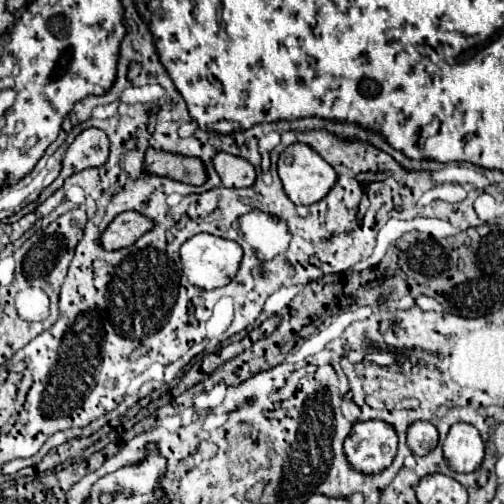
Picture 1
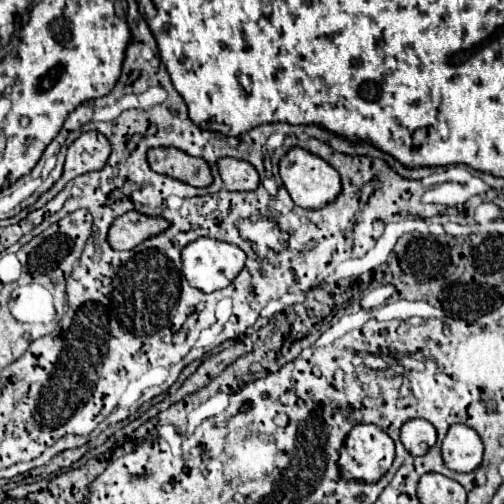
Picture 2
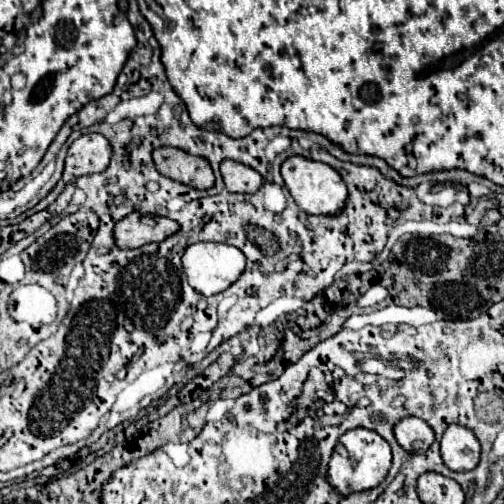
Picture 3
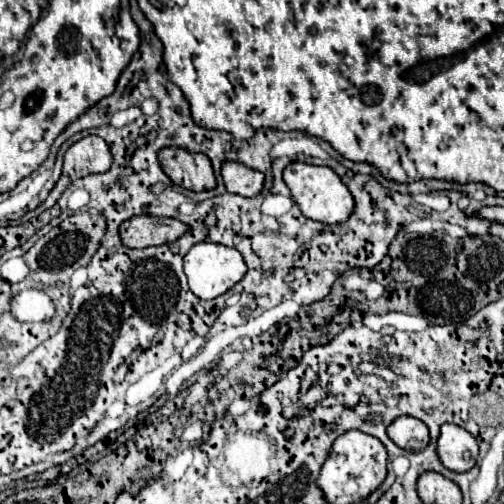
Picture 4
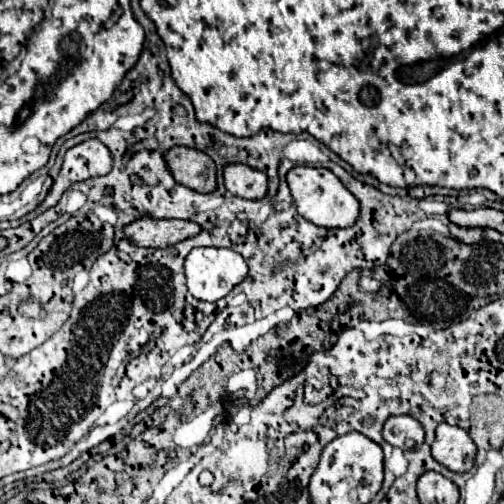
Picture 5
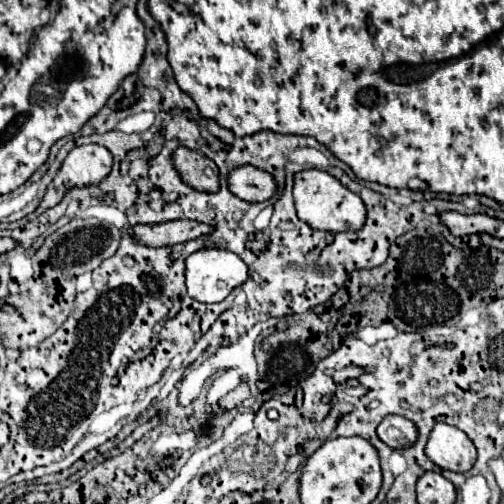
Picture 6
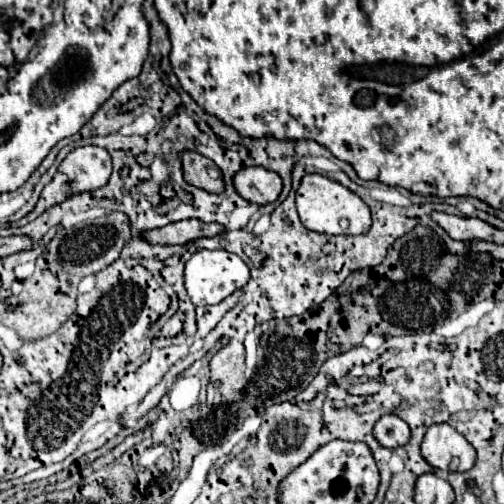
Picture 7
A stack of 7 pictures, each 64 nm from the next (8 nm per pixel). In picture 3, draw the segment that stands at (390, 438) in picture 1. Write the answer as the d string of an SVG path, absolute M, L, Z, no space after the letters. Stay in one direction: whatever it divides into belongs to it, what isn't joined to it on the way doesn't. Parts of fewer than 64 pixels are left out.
M354 428L348 430L336 444L332 458L328 462L326 480L340 496L350 496L354 492L364 492L370 488L376 488L386 478L392 464L392 452L390 444L378 436L376 432L368 432L366 428Z

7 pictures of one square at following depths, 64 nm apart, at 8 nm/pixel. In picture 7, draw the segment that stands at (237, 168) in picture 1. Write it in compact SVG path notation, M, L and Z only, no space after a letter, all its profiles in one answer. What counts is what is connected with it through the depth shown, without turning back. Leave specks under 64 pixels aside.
M260 166L242 168L234 176L234 184L236 184L238 194L244 196L244 200L258 204L258 206L266 206L266 204L274 202L282 192L280 176L272 170L260 168Z

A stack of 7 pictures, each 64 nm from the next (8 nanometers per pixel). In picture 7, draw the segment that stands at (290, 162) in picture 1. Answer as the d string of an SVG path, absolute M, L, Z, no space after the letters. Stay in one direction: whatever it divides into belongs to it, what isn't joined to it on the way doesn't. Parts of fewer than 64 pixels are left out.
M308 174L304 176L298 194L296 194L296 206L302 224L318 234L346 234L346 236L358 236L366 234L370 230L370 208L364 204L364 200L344 188L338 182L328 180L322 174Z

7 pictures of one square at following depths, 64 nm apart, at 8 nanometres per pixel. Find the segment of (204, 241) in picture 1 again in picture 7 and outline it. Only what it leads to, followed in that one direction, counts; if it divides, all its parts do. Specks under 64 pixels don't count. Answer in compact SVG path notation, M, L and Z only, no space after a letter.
M200 250L186 262L186 290L196 306L218 304L228 298L234 290L240 290L250 280L250 268L240 256L226 250Z

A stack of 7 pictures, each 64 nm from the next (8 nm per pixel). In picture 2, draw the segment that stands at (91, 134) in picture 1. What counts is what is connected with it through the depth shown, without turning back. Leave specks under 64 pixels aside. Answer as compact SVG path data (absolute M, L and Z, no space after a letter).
M84 132L80 134L78 140L74 140L68 148L66 162L64 162L64 174L62 178L44 194L38 198L38 202L30 210L42 208L48 200L52 200L72 178L92 172L92 170L102 170L106 160L110 156L110 142L106 140L104 134L100 132Z

